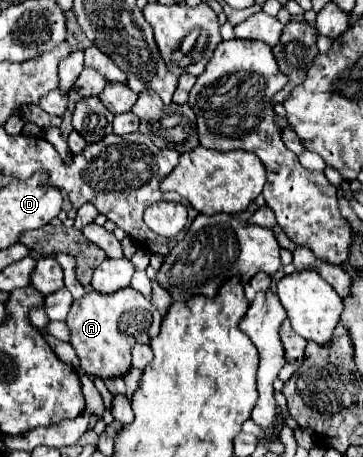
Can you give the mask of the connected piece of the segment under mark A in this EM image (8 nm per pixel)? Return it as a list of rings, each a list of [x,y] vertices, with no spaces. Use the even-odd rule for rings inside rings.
[[[127,286],[115,294],[89,292],[81,300],[75,300],[67,316],[67,326],[71,332],[71,346],[81,358],[81,368],[105,380],[129,372],[131,346],[137,342],[149,344],[149,338],[159,334],[161,320],[163,316],[159,310],[141,292]]]

